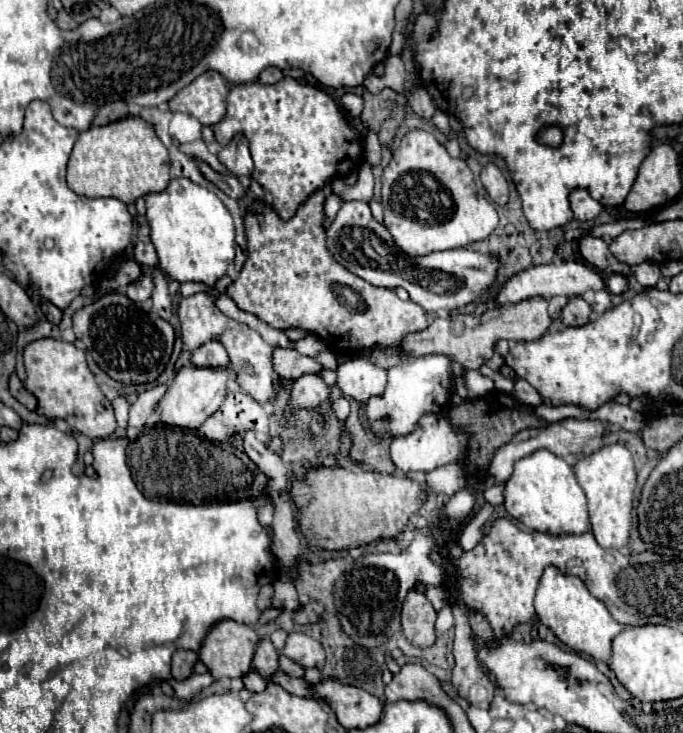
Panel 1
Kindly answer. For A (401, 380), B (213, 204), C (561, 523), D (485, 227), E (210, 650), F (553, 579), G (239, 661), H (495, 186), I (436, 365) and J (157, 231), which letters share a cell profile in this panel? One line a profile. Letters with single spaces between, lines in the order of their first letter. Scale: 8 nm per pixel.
A I
B J
C
D
E G
F
H

